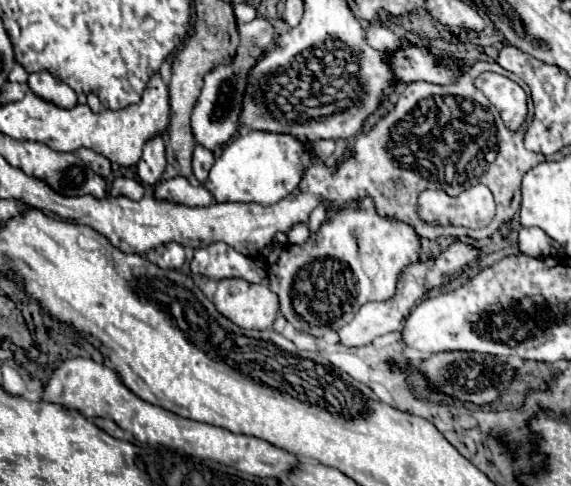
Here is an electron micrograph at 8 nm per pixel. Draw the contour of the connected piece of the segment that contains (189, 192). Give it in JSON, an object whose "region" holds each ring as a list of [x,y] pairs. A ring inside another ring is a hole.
{"region":[[[174,177],[170,181],[160,181],[154,187],[156,197],[168,197],[168,201],[180,201],[180,205],[210,205],[214,199],[204,187],[194,187],[188,179],[184,177]]]}

